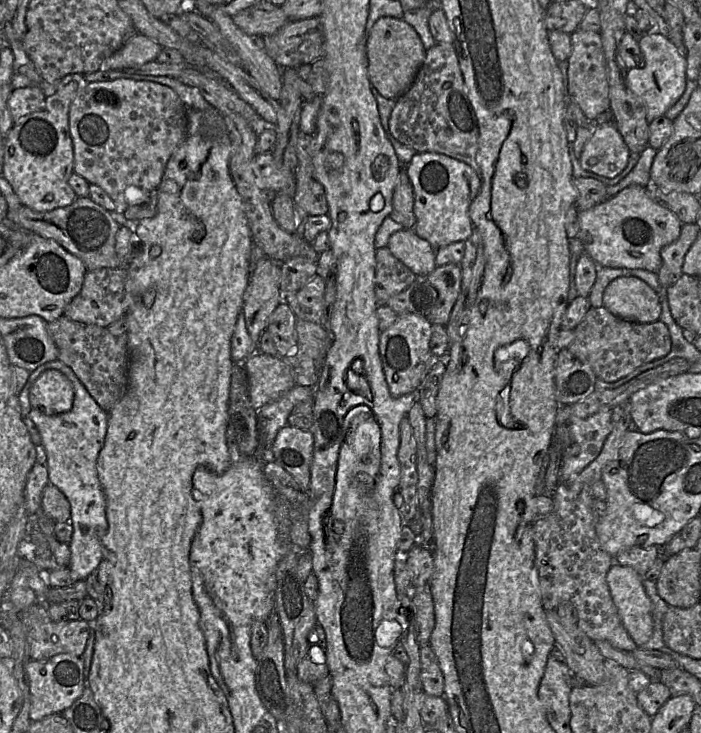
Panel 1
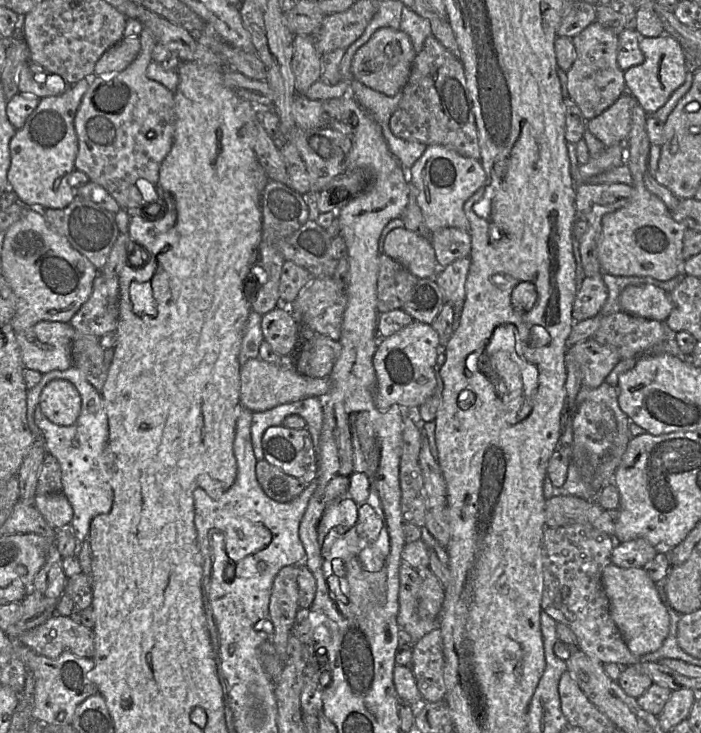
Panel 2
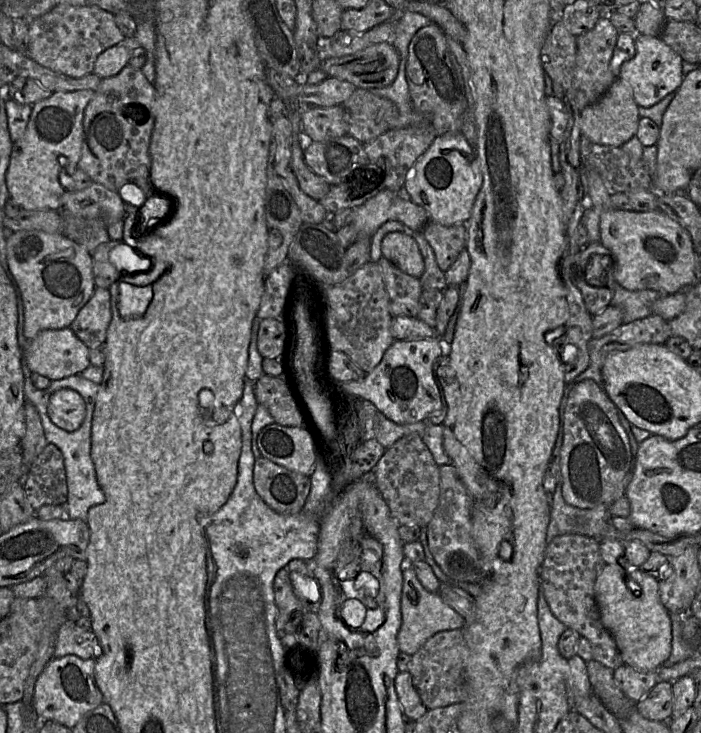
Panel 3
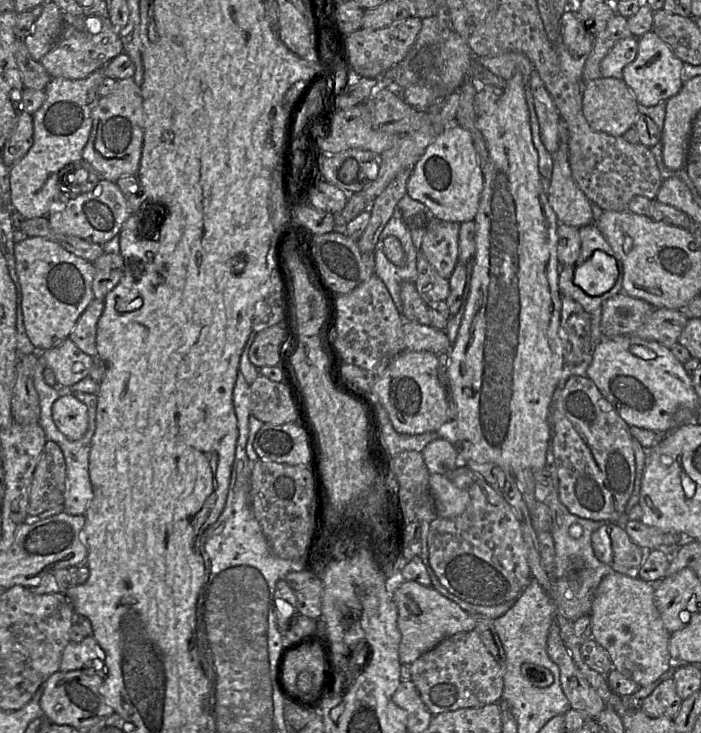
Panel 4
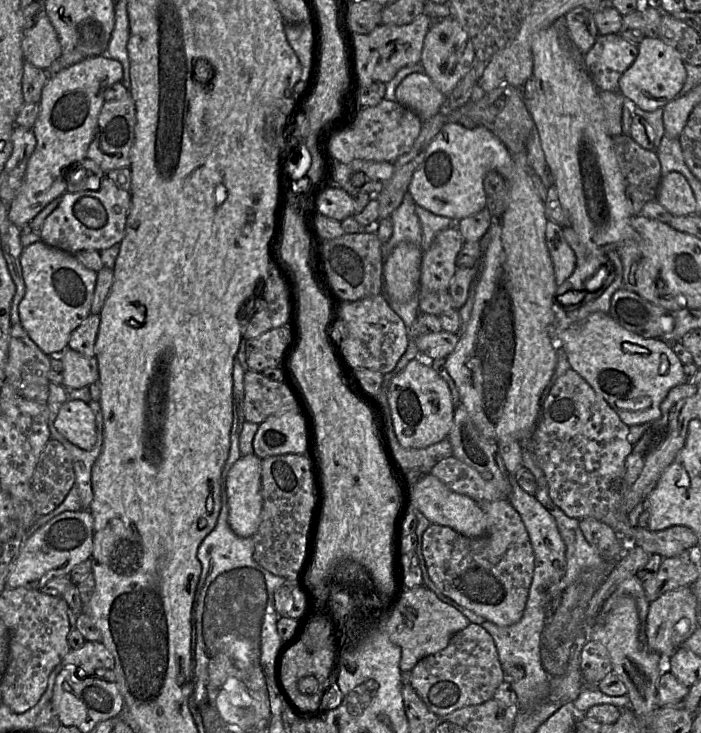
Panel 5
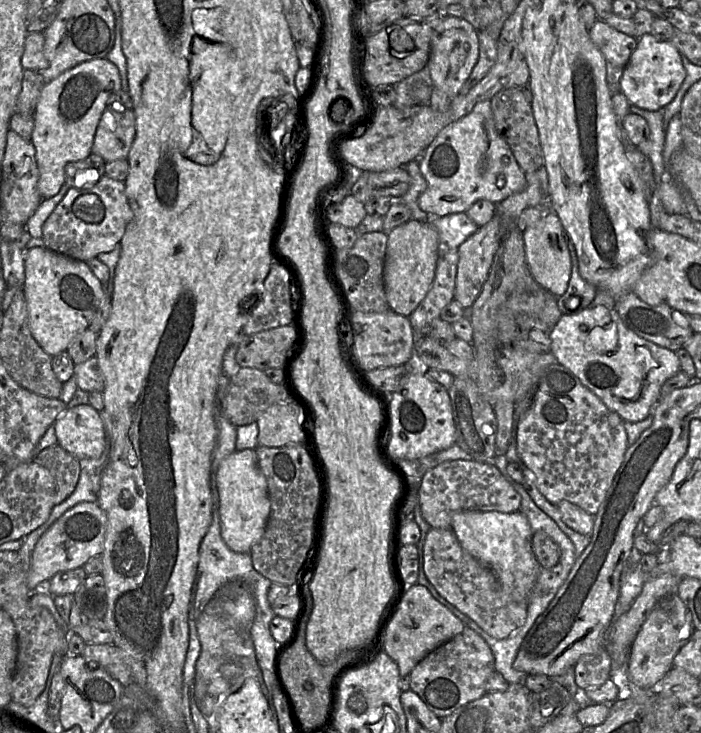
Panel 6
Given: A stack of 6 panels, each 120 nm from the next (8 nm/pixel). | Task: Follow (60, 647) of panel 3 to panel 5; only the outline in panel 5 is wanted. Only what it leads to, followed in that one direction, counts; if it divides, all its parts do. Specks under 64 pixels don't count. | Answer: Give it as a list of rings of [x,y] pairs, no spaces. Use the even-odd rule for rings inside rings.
[[[86,641],[79,649],[70,649],[67,655],[62,659],[61,665],[76,666],[78,674],[82,676],[94,676],[111,683],[116,682],[115,661],[111,652],[102,642]],[[95,668],[102,668],[103,673],[87,672]]]

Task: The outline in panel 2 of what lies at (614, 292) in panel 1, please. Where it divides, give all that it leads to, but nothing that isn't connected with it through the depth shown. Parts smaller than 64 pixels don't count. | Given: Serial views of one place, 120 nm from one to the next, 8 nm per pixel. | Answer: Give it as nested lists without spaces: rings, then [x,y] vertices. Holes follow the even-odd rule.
[[[651,284],[625,287],[619,304],[621,312],[660,322],[665,321],[672,310],[669,292]]]

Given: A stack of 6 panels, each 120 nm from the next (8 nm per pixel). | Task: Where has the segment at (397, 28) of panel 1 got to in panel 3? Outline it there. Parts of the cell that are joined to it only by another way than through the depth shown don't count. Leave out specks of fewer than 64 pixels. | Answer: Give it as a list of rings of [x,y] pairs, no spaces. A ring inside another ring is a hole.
[[[381,42],[340,58],[323,58],[319,69],[366,90],[391,85],[397,77],[399,54],[393,44]]]

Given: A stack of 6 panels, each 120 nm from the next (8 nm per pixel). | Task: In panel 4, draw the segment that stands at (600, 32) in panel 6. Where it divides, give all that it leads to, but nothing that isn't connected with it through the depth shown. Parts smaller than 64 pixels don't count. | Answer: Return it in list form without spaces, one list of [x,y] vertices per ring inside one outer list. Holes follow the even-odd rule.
[[[631,36],[618,41],[600,65],[601,78],[623,78],[623,69],[637,56],[638,38]]]

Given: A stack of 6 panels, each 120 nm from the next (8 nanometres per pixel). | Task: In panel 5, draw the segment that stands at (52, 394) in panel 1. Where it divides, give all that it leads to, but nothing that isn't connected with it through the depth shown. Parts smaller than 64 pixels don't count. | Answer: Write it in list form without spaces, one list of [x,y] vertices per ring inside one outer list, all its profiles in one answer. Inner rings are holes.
[[[81,400],[65,401],[59,408],[54,426],[67,441],[80,449],[90,450],[97,441],[94,413],[88,403]]]

